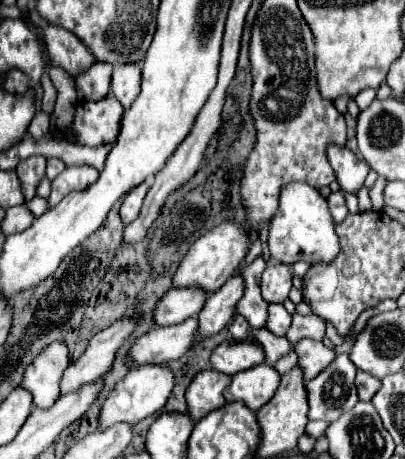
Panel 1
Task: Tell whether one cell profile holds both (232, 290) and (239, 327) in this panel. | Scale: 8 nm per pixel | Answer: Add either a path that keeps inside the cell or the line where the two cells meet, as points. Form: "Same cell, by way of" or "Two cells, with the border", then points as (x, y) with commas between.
Two cells, with the border (226, 329), (227, 325), (229, 325), (229, 323), (233, 321), (235, 313)

